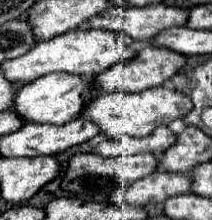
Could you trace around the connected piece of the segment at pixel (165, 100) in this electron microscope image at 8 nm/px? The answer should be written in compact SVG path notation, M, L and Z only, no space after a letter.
M160 85L142 93L102 93L84 109L82 115L94 121L104 135L108 135L110 139L118 139L122 135L144 137L156 127L168 125L170 121L188 115L188 111L192 111L192 99L188 99L188 95L180 95L180 91Z

